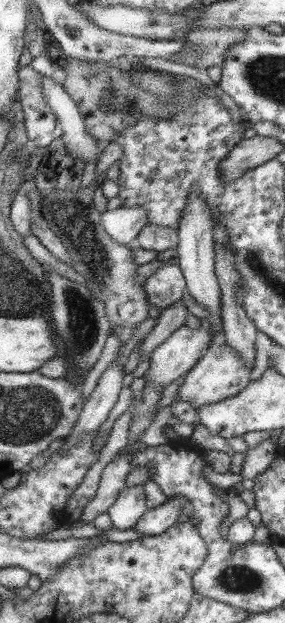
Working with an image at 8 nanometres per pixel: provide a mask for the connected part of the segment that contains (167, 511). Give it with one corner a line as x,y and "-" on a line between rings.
166,496
163,503
158,506
146,509
140,519
136,521
133,529
142,536
156,536
169,529
182,513
186,498
182,496

